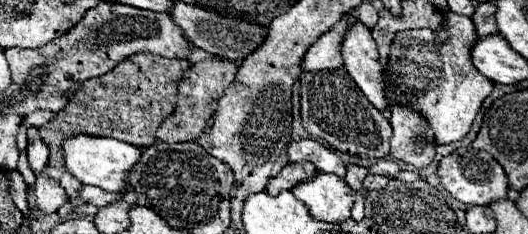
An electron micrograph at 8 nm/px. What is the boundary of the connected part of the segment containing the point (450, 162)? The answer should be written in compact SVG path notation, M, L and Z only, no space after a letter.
M471 147L469 149L457 149L455 153L447 155L441 159L439 171L437 171L441 185L461 203L465 205L481 205L487 207L493 201L505 199L507 197L507 189L509 189L509 181L507 181L507 173L503 171L503 167L485 151L477 151Z

